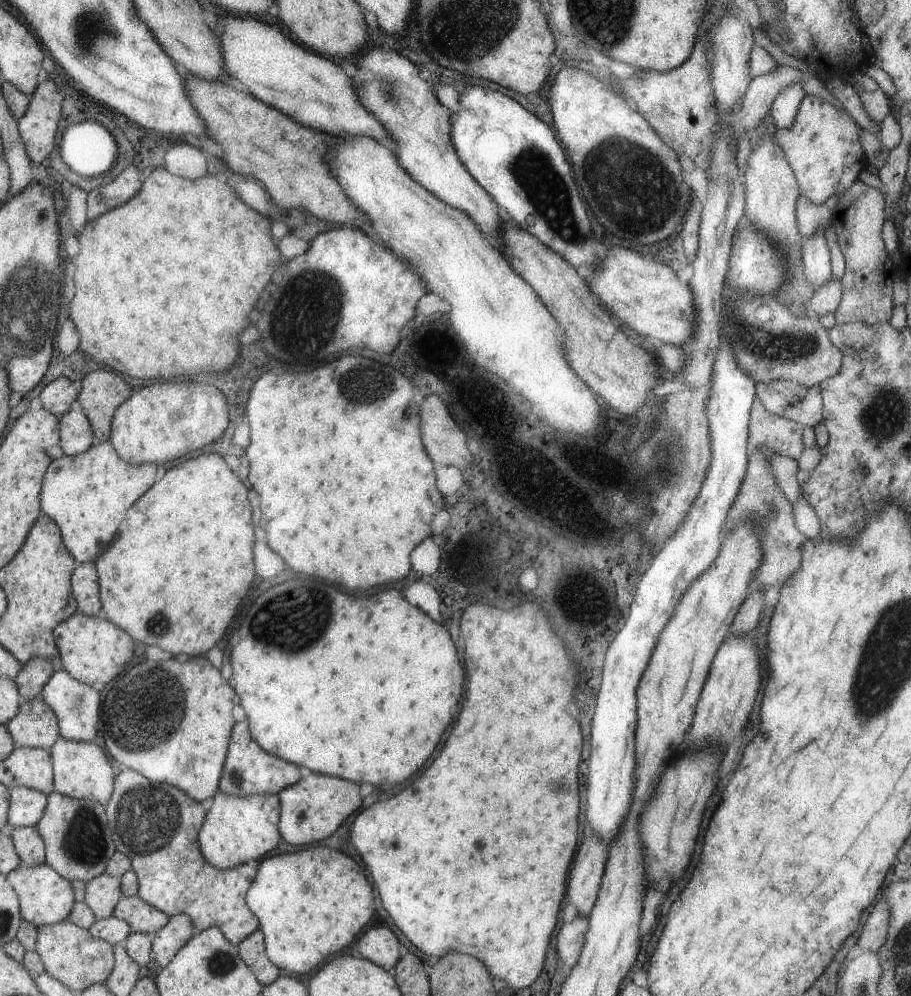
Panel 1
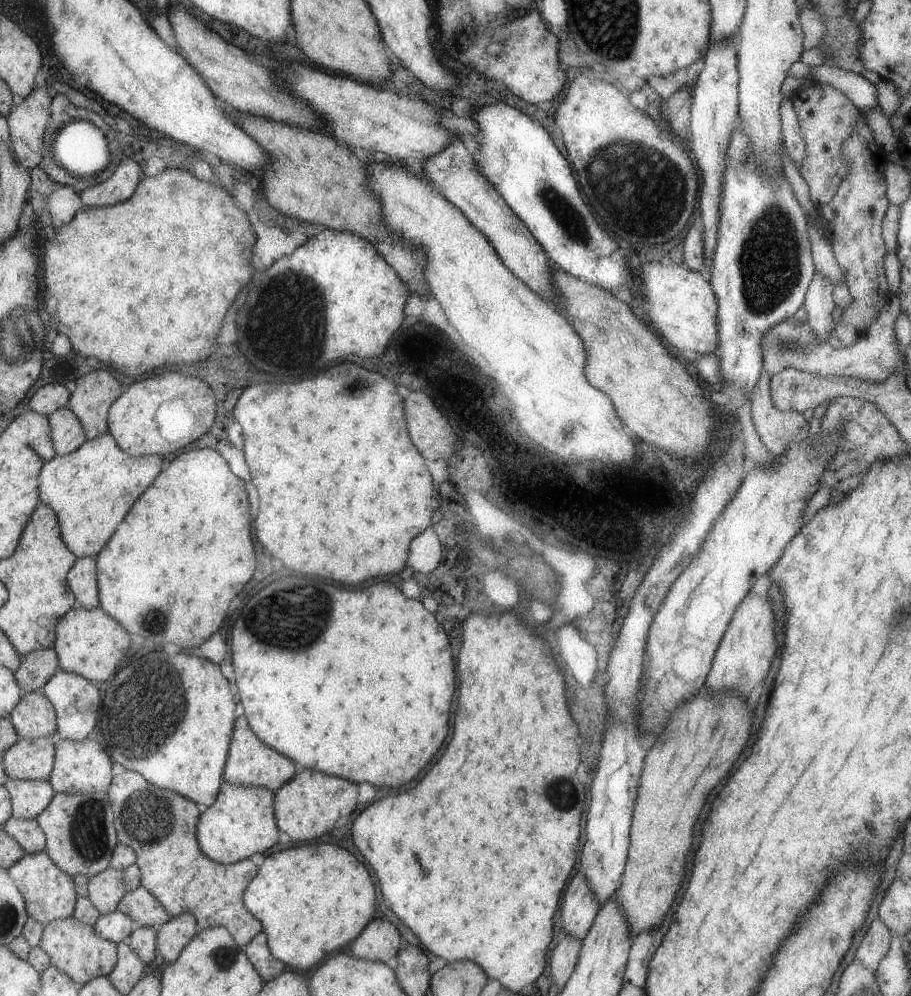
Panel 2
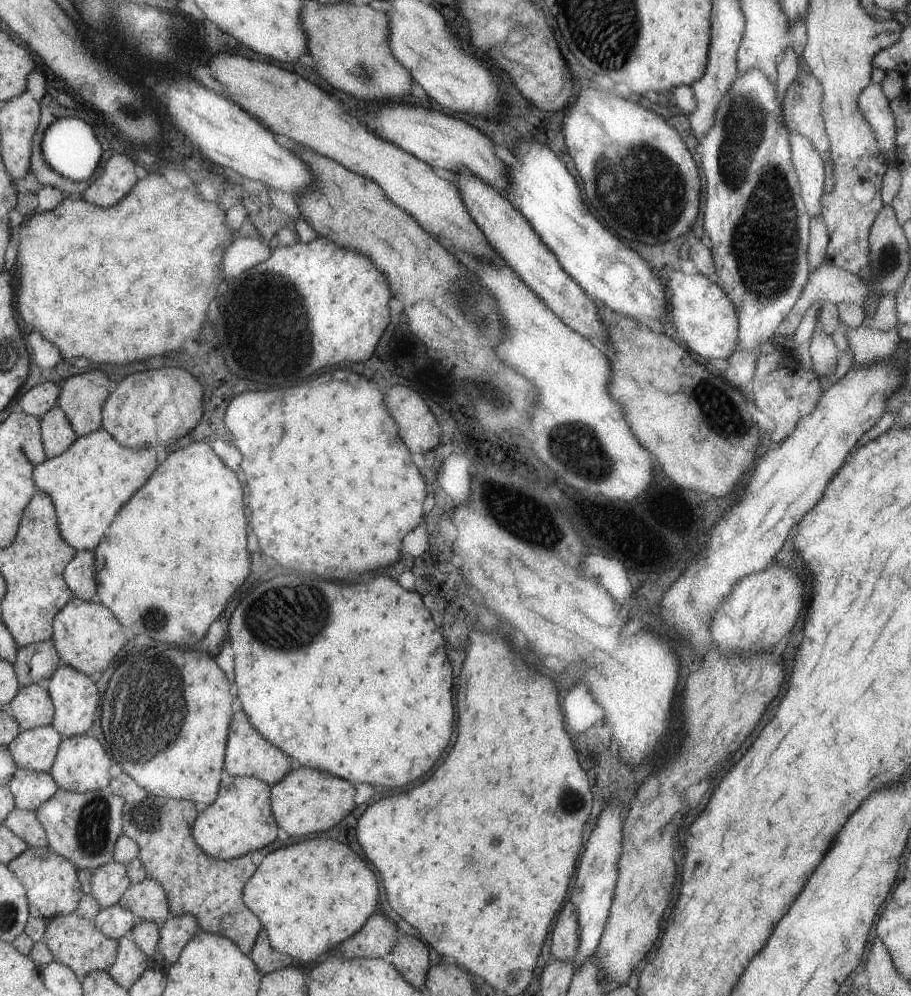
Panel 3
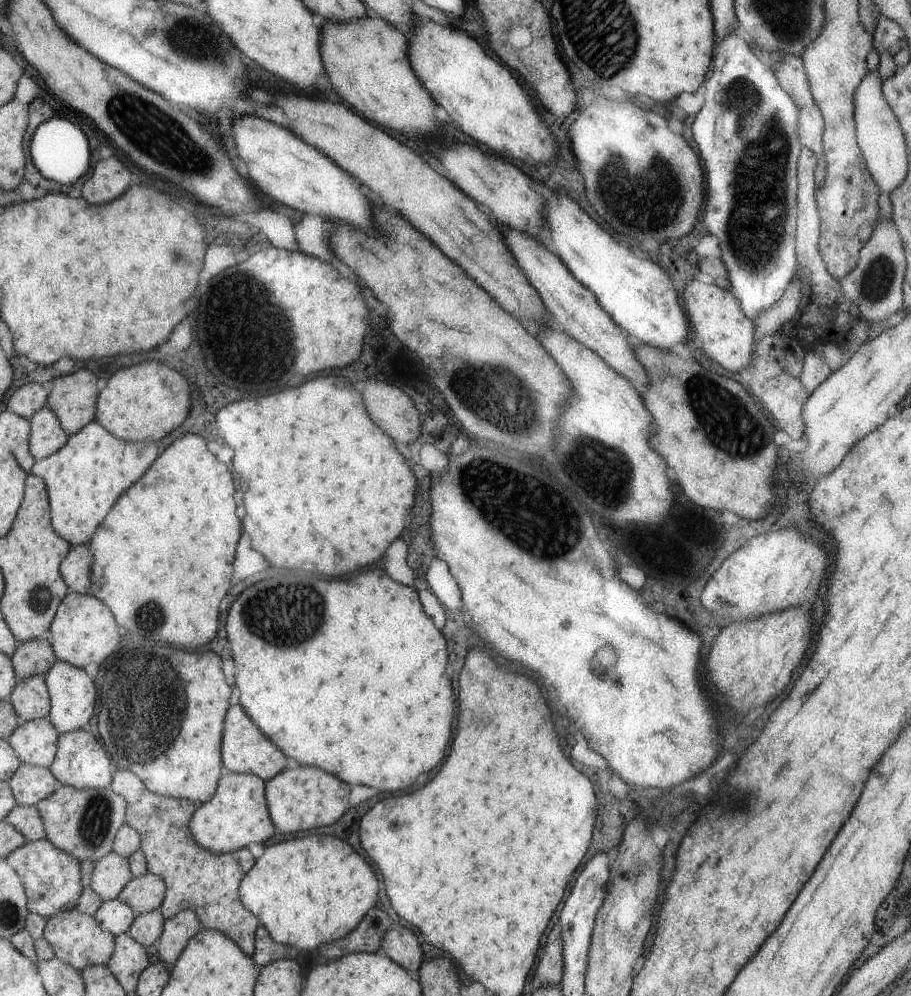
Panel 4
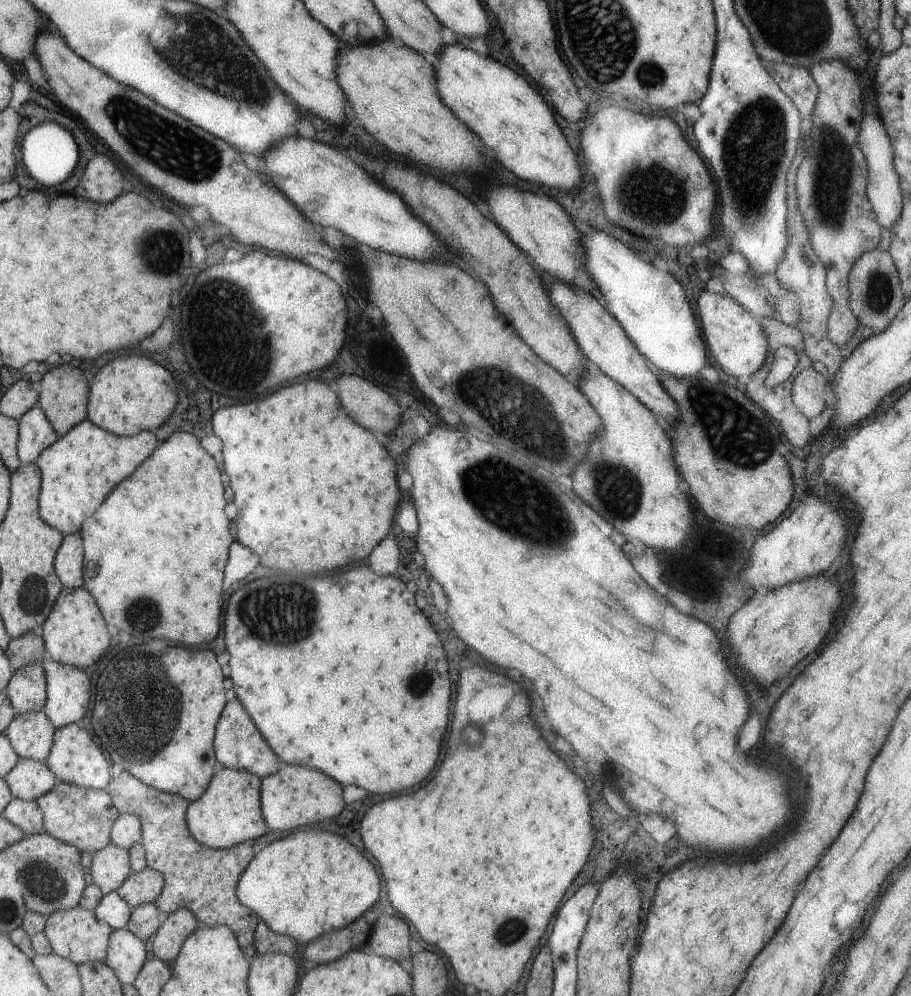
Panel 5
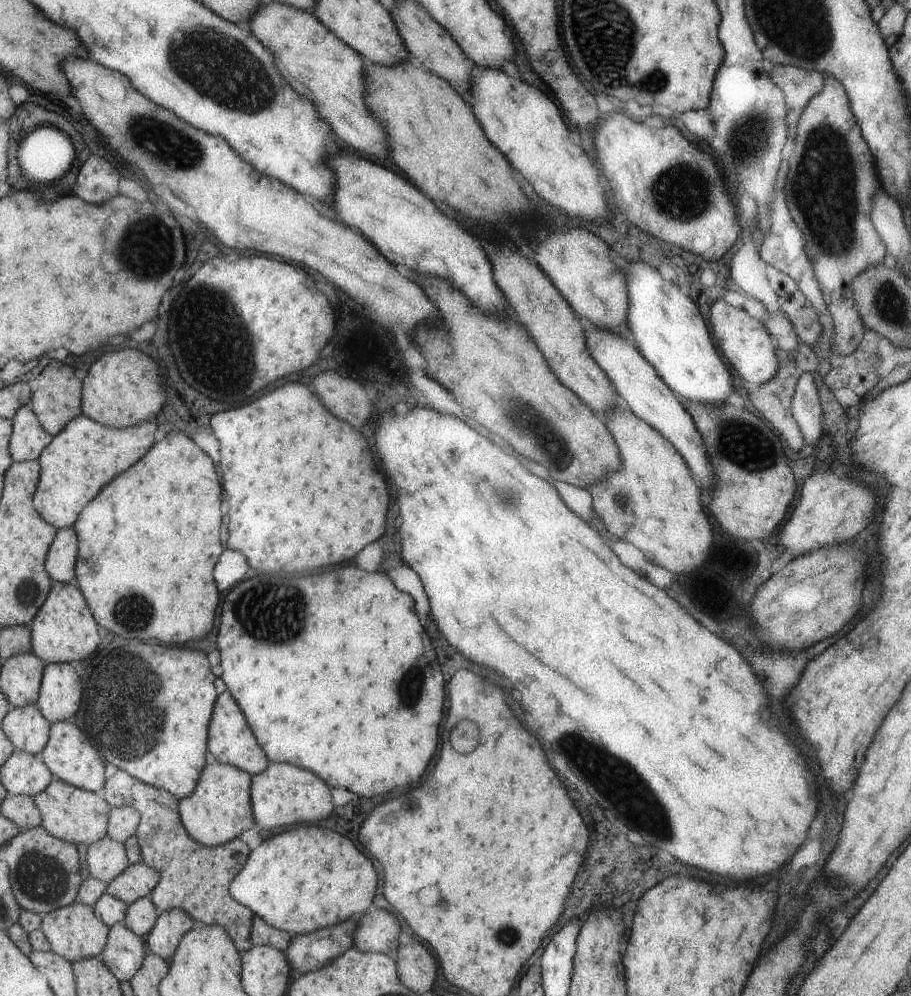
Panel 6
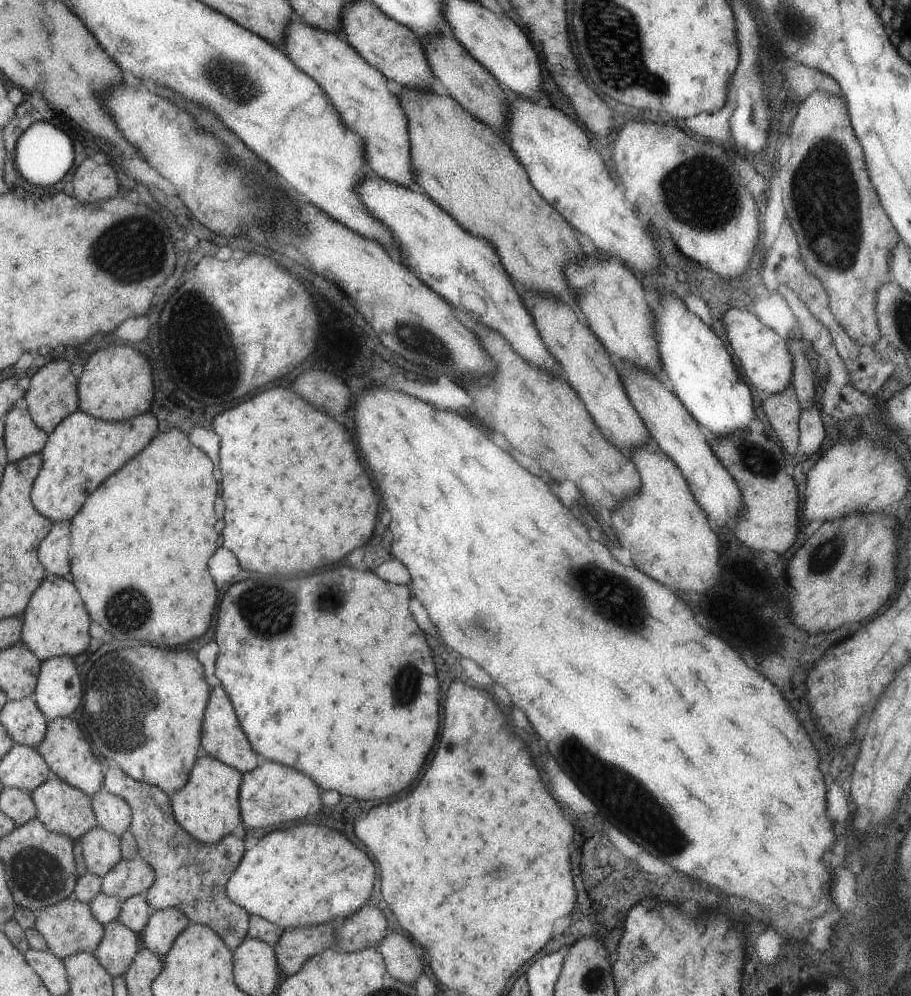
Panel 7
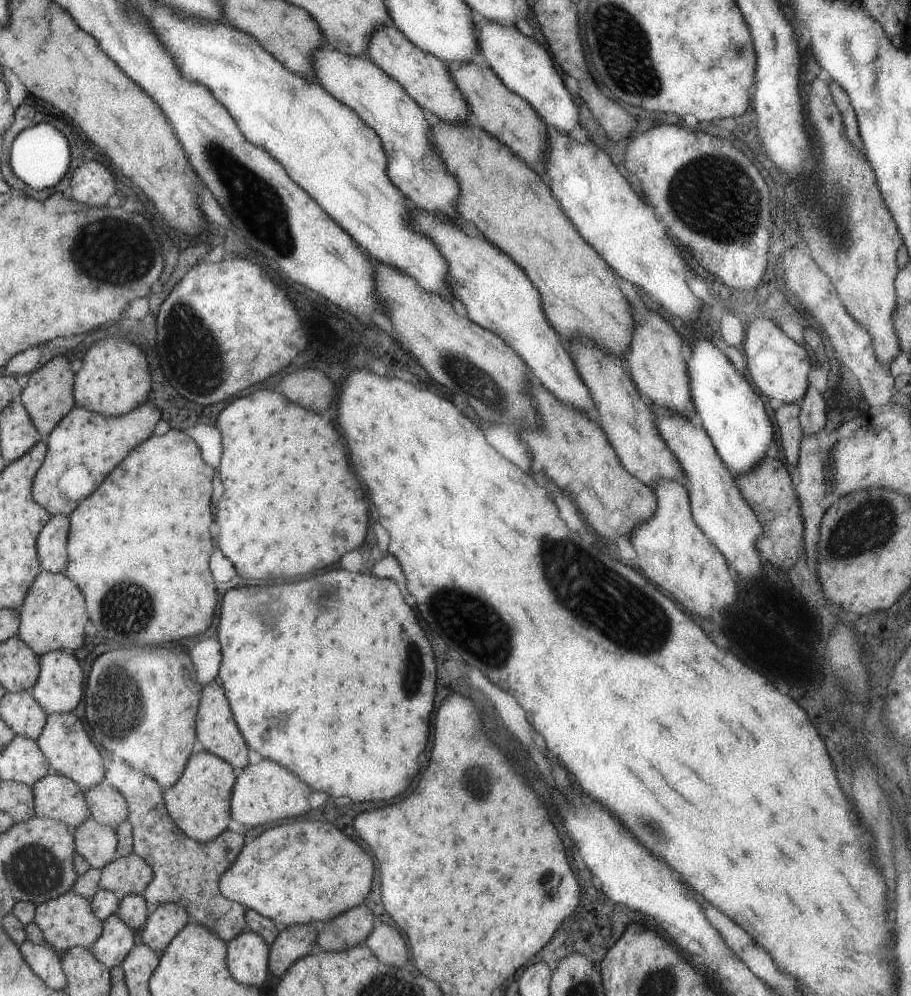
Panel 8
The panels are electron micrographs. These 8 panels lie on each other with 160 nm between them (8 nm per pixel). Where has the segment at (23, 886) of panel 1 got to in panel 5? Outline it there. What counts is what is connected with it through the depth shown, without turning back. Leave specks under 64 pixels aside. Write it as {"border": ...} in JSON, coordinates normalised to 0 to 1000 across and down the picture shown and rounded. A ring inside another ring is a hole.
{"border":[[[52,836],[27,838],[21,845],[3,853],[18,871],[19,885],[30,915],[47,920],[67,913],[85,911],[94,891],[88,855]]]}

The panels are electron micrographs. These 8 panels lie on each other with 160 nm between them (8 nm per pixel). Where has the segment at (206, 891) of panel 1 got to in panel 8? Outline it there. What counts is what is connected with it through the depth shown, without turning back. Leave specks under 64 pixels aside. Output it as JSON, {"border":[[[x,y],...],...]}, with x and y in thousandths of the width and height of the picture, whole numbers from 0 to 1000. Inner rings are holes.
{"border":[[[111,753],[111,759],[113,759],[114,767],[114,785],[120,786],[126,793],[130,793],[141,809],[138,823],[145,833],[145,855],[156,861],[167,873],[168,882],[154,899],[160,904],[161,908],[168,908],[168,910],[181,907],[192,907],[200,910],[209,920],[210,925],[223,929],[247,946],[258,942],[265,935],[270,933],[268,923],[270,912],[266,908],[245,902],[239,893],[239,884],[259,862],[265,850],[268,848],[268,836],[247,832],[243,837],[226,846],[220,846],[207,841],[194,831],[194,828],[189,825],[189,821],[182,814],[178,798],[181,792],[176,787],[172,787],[165,779],[146,773],[145,769],[139,769],[138,765],[121,755]]]}

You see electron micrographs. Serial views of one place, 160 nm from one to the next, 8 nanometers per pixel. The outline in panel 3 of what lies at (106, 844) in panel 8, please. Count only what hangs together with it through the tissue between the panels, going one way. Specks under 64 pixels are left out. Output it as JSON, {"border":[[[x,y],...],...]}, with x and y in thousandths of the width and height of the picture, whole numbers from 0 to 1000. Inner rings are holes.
{"border":[[[122,863],[101,874],[99,897],[111,913],[117,912],[128,909],[144,888],[138,868]]]}

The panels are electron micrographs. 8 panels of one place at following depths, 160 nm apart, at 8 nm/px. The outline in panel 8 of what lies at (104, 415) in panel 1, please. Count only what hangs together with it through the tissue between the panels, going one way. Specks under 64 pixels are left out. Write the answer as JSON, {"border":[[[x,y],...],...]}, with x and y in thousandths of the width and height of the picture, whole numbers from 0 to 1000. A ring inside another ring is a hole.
{"border":[[[69,357],[52,360],[41,371],[31,376],[31,383],[21,398],[36,428],[47,440],[80,409],[83,408],[79,393],[81,374],[76,370],[77,362]]]}

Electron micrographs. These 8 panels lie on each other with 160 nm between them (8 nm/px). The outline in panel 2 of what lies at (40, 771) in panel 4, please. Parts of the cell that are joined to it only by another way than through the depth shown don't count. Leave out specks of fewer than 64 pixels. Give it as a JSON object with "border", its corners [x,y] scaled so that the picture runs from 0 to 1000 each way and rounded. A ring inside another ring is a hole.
{"border":[[[10,782],[3,789],[11,799],[13,819],[20,822],[37,822],[59,798],[54,784]]]}

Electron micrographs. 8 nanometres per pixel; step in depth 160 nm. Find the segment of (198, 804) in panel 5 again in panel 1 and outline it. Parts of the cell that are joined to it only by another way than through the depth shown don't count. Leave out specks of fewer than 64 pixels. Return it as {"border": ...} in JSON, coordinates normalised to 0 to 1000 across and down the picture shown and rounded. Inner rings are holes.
{"border":[[[238,794],[217,835],[220,854],[231,868],[241,872],[258,871],[273,862],[284,863],[306,845],[306,820],[307,805],[304,798],[291,796],[255,800]]]}

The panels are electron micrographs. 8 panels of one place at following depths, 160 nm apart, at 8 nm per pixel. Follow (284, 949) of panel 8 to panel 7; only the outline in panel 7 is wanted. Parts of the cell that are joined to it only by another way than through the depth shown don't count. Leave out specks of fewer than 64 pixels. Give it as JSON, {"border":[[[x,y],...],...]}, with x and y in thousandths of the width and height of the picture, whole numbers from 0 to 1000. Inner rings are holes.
{"border":[[[366,926],[310,933],[301,957],[306,974],[323,979],[333,967],[357,953],[368,951]]]}

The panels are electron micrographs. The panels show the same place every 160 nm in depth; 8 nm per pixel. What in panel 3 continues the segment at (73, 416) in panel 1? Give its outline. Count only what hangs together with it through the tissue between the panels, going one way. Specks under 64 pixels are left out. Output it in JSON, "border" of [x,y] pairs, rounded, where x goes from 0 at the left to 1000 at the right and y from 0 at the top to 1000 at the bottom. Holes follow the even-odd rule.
{"border":[[[63,408],[48,414],[43,424],[46,449],[52,461],[65,458],[85,440],[71,415]]]}

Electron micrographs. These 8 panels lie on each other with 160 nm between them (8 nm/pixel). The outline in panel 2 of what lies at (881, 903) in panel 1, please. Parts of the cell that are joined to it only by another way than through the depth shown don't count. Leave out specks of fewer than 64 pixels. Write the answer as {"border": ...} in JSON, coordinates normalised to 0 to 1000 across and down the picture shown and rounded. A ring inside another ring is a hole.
{"border":[[[964,923],[952,931],[950,940],[945,943],[941,954],[937,957],[939,964],[953,972],[956,976],[963,972],[964,964],[975,956],[977,951],[977,938],[974,931]]]}

